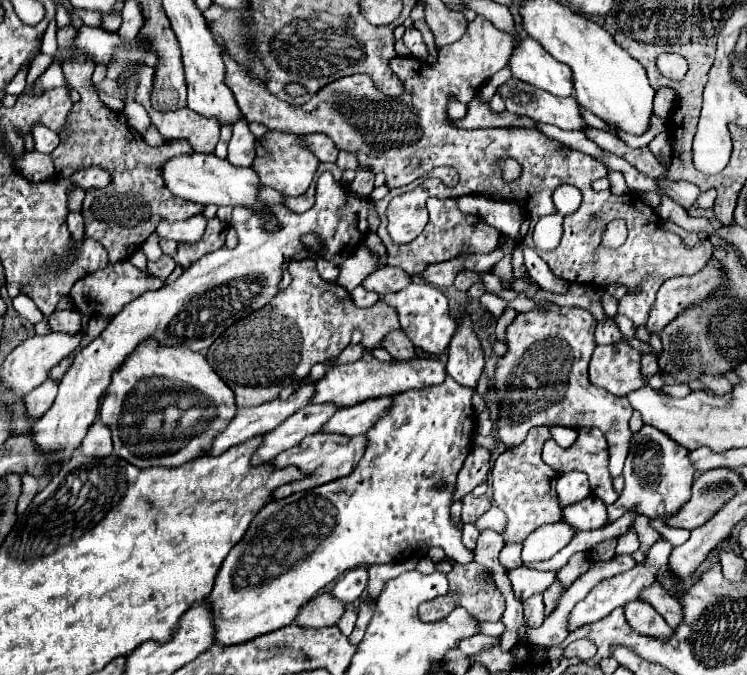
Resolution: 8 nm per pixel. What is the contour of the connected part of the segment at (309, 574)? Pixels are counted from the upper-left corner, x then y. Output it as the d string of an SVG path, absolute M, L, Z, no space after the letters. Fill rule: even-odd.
M450 376L434 388L394 396L390 410L366 432L366 452L350 476L266 504L252 520L238 546L228 552L218 570L214 590L202 602L214 616L214 644L244 644L254 636L290 626L300 608L344 572L358 566L410 560L418 554L416 544L422 540L430 546L444 548L446 556L458 564L472 562L474 552L462 544L460 530L450 520L456 476L472 450L472 434L476 430L472 396L472 388L458 384Z

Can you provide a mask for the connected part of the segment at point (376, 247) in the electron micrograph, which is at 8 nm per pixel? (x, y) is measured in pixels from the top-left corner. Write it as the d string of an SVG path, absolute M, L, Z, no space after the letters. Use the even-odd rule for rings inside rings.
M368 234L364 242L366 242L366 246L368 246L372 252L376 252L376 254L380 256L380 262L386 264L386 248L384 248L382 240L380 240L376 234Z

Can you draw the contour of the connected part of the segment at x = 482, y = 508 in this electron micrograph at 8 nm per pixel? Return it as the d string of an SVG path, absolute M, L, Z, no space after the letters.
M472 493L467 494L462 499L462 522L464 524L476 524L478 516L482 516L484 512L488 511L492 505L491 501L486 495L475 496Z

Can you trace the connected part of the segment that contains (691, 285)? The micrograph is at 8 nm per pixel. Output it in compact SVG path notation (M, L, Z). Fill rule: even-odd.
M710 260L694 276L676 276L666 280L656 292L656 302L654 308L650 310L646 330L660 332L686 306L702 302L708 296L708 292L712 294L716 288L720 288L722 280L724 272L714 260Z

